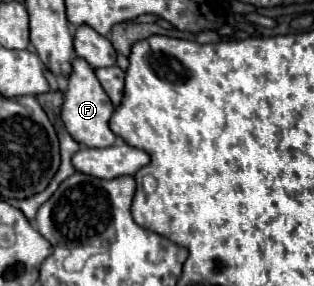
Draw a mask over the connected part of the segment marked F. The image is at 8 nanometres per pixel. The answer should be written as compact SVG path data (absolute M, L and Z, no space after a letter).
M73 59L71 61L71 73L69 73L69 85L63 93L63 105L61 105L61 119L65 123L67 133L85 147L111 147L115 143L115 133L109 129L109 119L113 115L113 103L105 95L101 83L95 77L93 67L85 63L85 59Z

